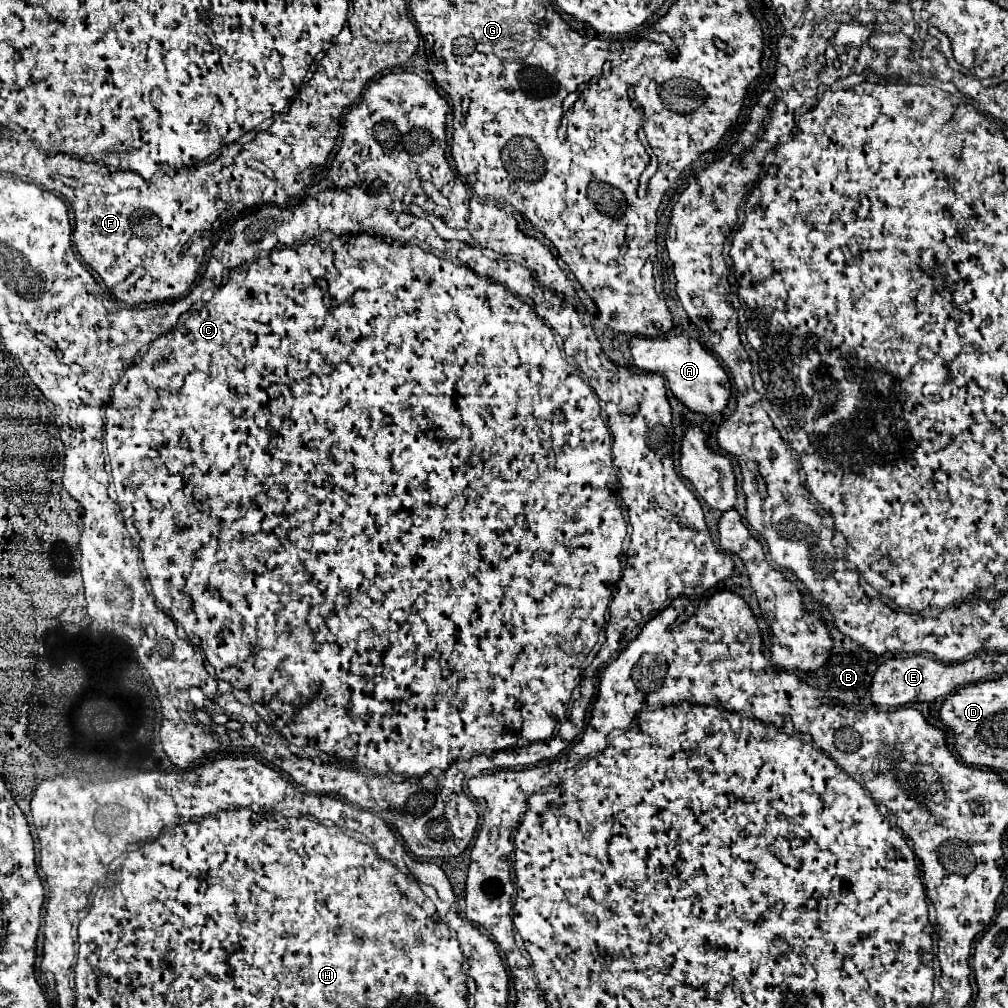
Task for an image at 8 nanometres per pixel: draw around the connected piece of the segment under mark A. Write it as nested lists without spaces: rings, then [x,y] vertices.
[[[684,335],[666,337],[666,339],[634,337],[630,341],[630,351],[636,367],[666,377],[674,397],[682,401],[690,411],[702,415],[716,415],[726,409],[730,399],[730,379],[722,369],[722,365],[716,361],[716,357],[708,353],[696,339]]]

